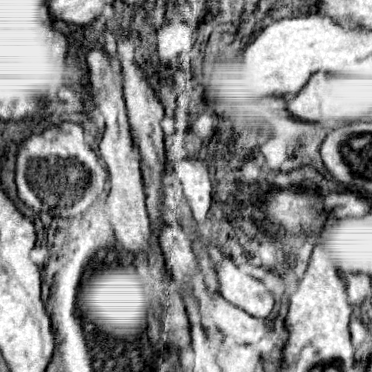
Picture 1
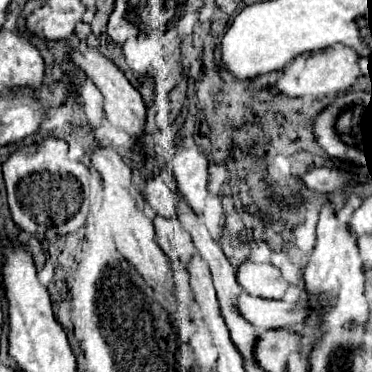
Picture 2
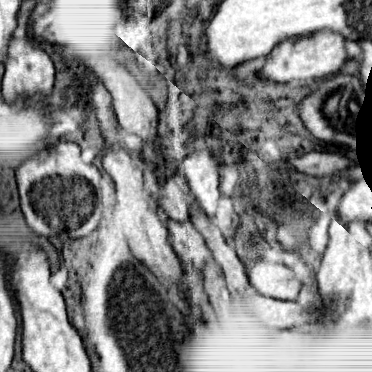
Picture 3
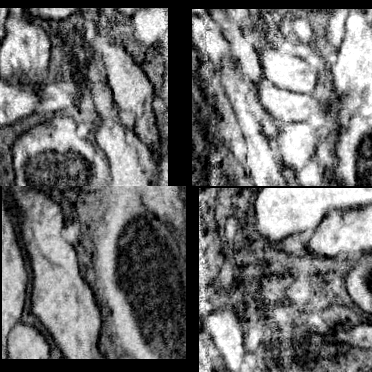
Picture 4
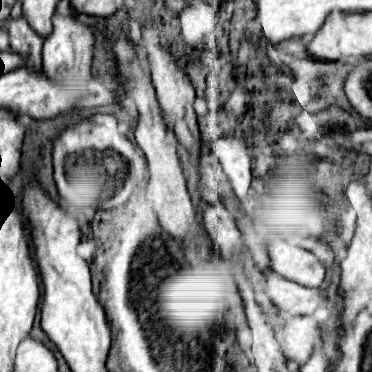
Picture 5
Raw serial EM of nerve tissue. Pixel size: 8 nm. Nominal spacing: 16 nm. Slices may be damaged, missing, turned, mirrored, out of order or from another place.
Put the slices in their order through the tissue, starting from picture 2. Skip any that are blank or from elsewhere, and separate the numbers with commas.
2, 3, 4, 5, 1

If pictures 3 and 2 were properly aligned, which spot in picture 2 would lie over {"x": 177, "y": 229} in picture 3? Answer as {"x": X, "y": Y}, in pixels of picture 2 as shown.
{"x": 164, "y": 227}

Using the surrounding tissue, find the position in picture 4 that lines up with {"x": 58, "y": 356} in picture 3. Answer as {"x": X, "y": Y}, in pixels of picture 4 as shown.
{"x": 69, "y": 310}

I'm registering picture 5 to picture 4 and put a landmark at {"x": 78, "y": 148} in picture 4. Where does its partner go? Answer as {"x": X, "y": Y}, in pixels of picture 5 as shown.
{"x": 117, "y": 146}

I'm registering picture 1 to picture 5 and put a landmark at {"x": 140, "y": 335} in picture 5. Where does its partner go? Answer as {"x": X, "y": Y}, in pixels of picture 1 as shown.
{"x": 83, "y": 346}

